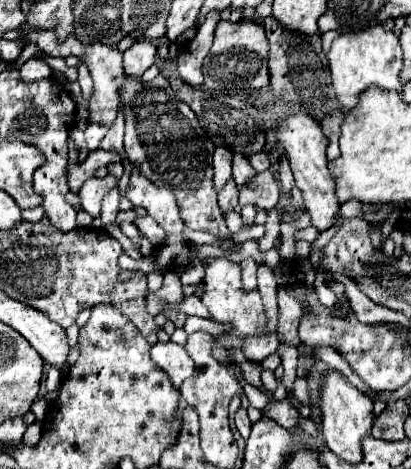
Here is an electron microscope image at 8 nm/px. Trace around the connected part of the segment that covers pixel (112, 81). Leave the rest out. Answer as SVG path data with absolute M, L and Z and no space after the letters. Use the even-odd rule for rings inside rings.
M40 31L40 33L28 33L19 38L28 43L34 43L40 47L40 51L52 55L52 57L68 57L74 55L78 57L82 63L86 63L92 79L94 79L94 93L90 97L90 121L96 121L100 125L104 125L106 129L110 129L116 121L116 113L118 113L118 89L122 85L122 53L116 47L108 47L108 45L84 45L82 41L78 41L74 35L70 35L62 45L56 41L56 33L50 31Z

